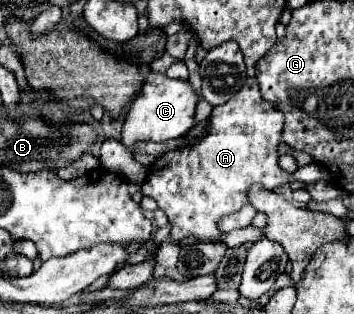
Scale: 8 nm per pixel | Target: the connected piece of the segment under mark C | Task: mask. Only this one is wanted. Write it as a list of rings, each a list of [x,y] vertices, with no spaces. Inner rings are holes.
[[[149,72],[141,94],[133,100],[123,122],[123,144],[133,148],[137,142],[165,142],[171,138],[183,138],[195,126],[197,94],[189,80],[173,80],[159,72]]]

